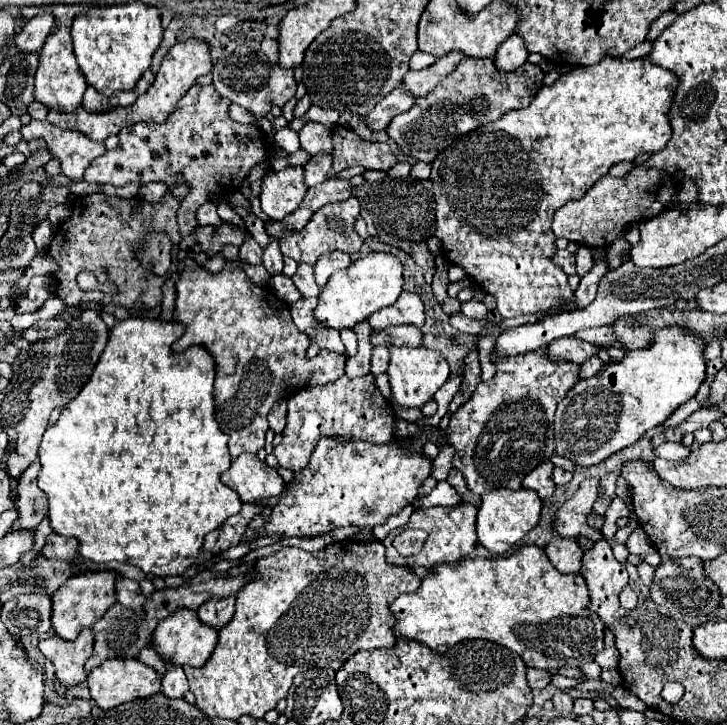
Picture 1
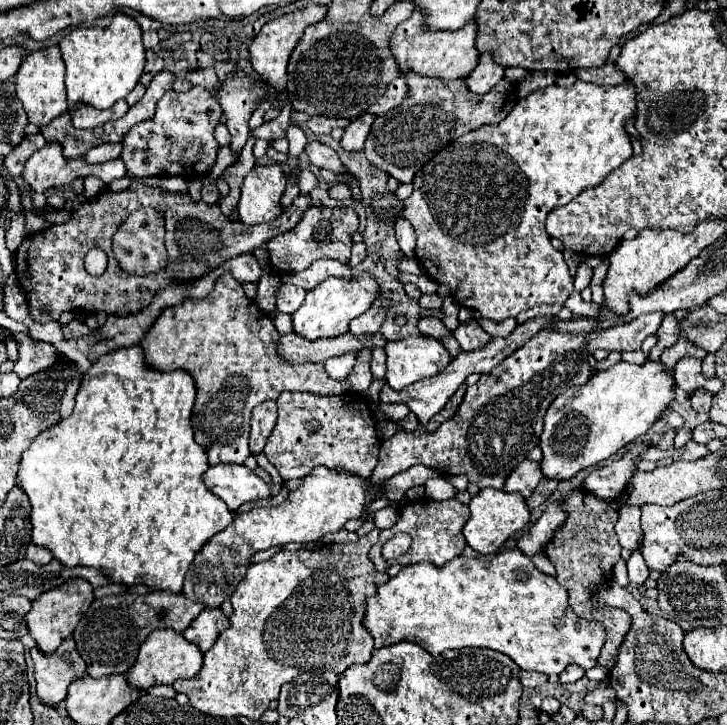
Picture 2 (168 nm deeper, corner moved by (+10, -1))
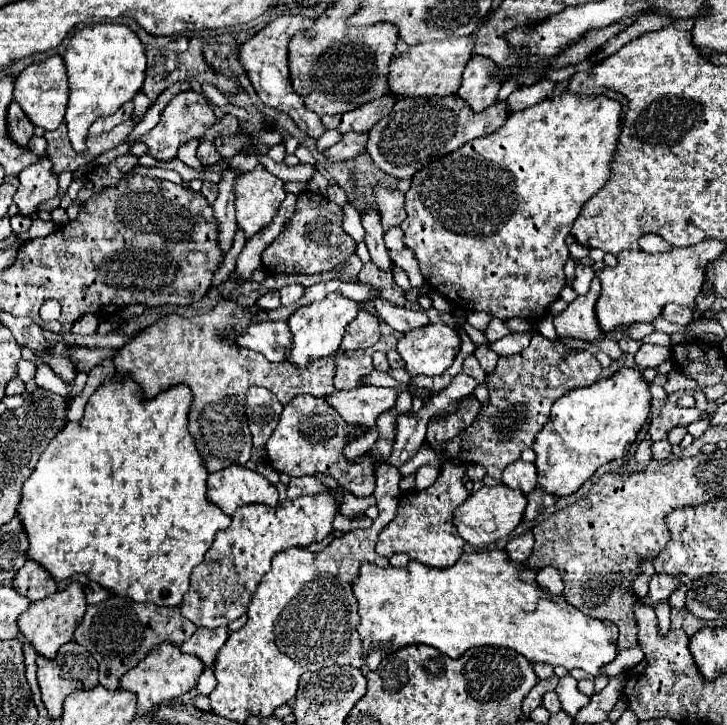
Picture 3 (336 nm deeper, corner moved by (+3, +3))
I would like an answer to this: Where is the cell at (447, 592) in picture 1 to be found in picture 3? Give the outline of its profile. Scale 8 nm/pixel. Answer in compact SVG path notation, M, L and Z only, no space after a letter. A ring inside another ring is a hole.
M478 550L472 554L462 554L462 558L452 568L430 568L416 560L410 560L406 568L380 568L376 564L360 566L360 574L352 584L358 602L360 626L358 634L364 646L366 666L362 672L372 672L378 668L384 656L410 646L410 644L426 644L432 646L450 658L460 658L468 648L478 646L504 646L512 648L518 654L526 656L532 664L546 662L552 666L564 666L566 670L580 668L590 672L592 676L600 676L602 668L610 664L616 654L616 640L618 630L612 622L600 622L568 606L562 598L556 600L548 596L536 584L536 572L526 564L510 562L504 550Z

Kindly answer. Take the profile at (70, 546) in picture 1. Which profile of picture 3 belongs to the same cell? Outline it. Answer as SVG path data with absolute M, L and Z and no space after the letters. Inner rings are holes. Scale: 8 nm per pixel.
M28 560L14 576L14 584L18 594L24 594L30 602L44 600L46 596L54 594L58 590L58 584L52 580L52 576L42 570L38 562Z

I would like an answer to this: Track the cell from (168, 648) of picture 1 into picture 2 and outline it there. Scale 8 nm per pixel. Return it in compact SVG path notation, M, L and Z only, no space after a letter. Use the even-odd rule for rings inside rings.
M155 630L149 634L149 638L143 642L139 656L131 670L127 672L127 680L135 688L149 688L153 684L173 684L177 678L193 678L203 664L203 654L197 650L197 646L185 642L183 634L177 634L175 630Z

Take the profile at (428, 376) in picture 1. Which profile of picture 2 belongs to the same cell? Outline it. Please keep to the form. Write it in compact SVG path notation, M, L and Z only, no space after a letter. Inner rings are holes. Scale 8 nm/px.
M409 336L397 342L387 342L385 354L385 380L393 390L403 390L417 380L439 374L451 360L443 342L429 336Z

